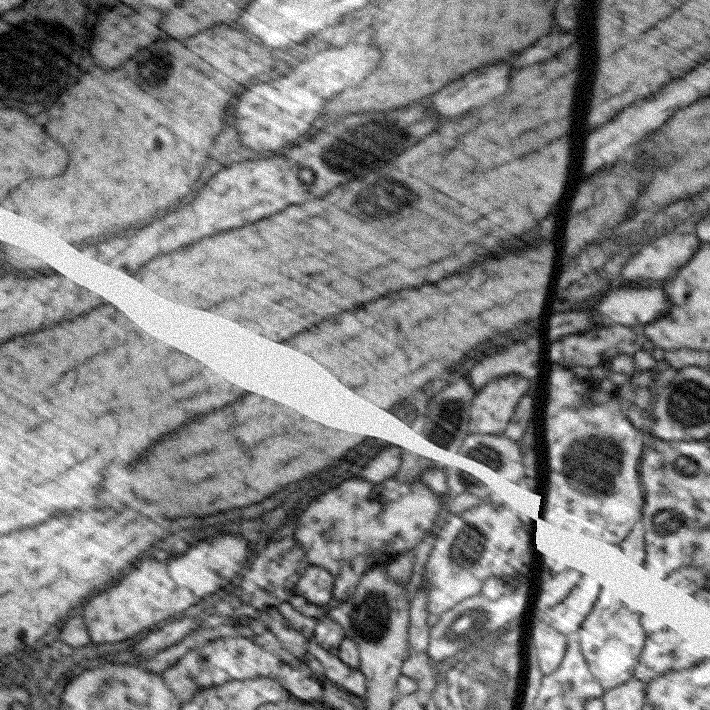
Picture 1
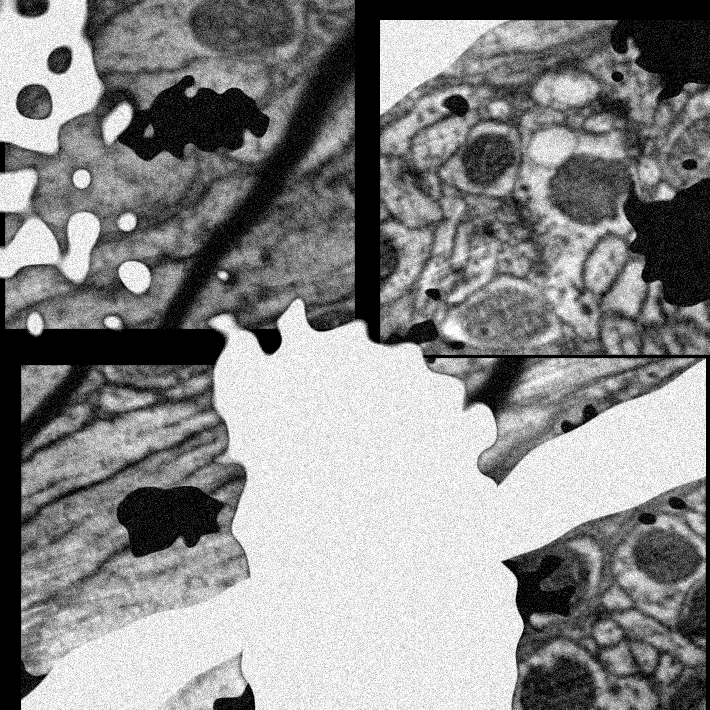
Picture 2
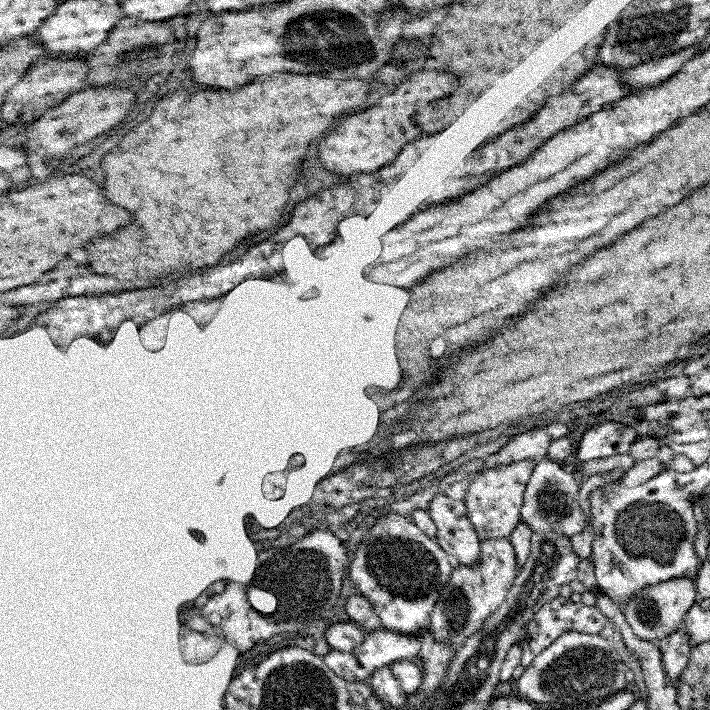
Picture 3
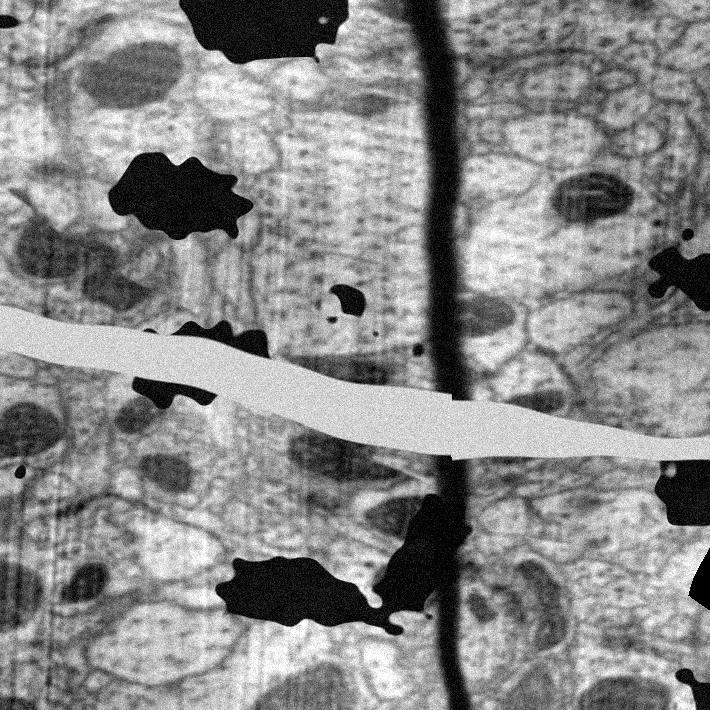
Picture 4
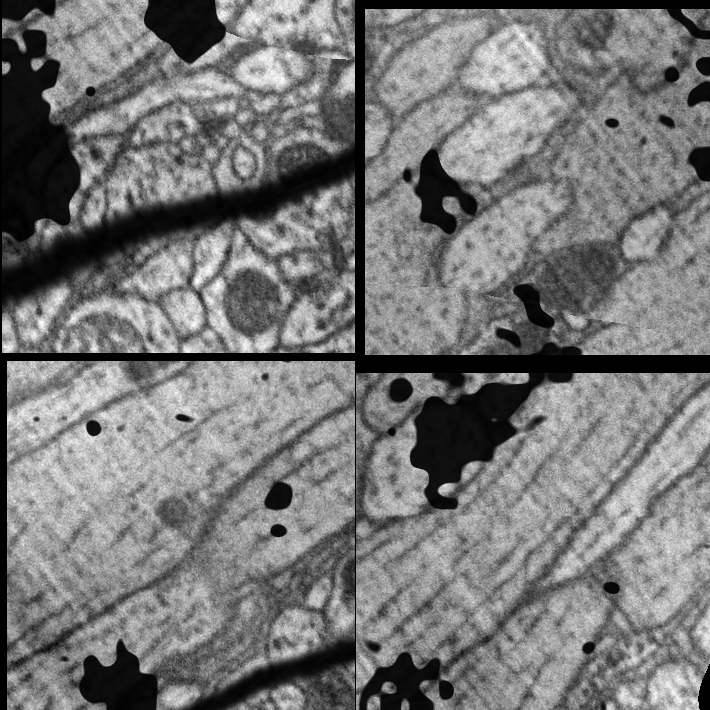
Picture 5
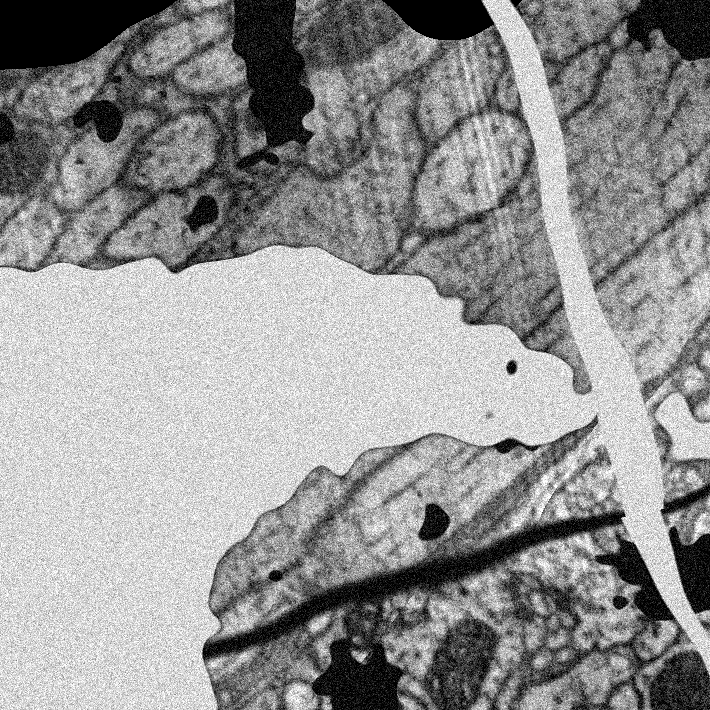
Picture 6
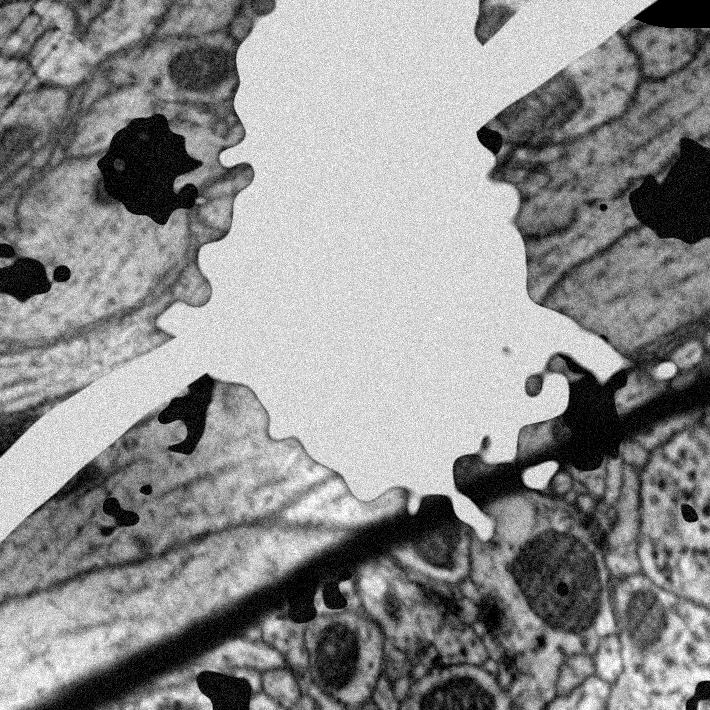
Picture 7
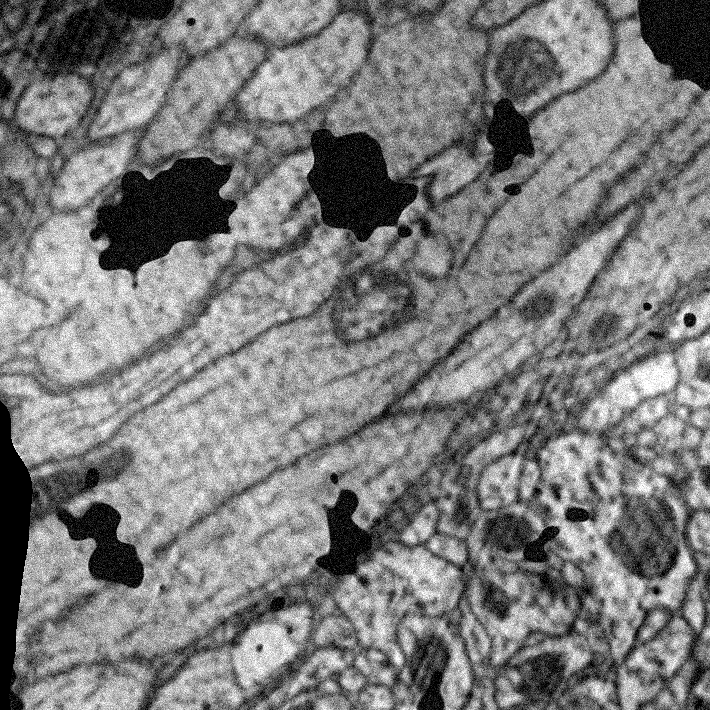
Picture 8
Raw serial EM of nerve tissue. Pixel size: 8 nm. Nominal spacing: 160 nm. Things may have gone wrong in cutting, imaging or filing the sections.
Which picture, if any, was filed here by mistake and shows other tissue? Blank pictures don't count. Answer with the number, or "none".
4

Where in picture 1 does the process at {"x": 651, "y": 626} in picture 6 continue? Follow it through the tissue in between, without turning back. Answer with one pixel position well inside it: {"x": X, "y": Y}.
{"x": 565, "y": 618}

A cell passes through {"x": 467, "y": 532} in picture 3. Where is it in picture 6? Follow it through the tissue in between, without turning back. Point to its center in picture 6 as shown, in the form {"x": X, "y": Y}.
{"x": 454, "y": 661}

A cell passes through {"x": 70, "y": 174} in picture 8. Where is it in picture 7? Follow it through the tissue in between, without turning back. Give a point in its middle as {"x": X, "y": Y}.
{"x": 208, "y": 69}

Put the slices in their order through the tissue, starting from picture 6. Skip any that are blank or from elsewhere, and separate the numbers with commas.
6, 5, 1, 8, 7, 2, 3

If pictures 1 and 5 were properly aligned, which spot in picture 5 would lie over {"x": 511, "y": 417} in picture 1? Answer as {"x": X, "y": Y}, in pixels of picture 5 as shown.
{"x": 84, "y": 189}

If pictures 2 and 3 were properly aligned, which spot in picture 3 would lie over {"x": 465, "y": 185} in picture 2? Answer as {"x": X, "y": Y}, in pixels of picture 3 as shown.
{"x": 533, "y": 541}

